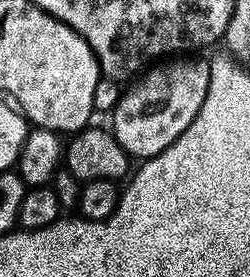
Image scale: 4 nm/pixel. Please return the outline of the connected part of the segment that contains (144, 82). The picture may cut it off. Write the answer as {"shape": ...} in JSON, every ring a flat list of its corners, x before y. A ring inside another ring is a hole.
{"shape":[[172,58,167,62,157,63,121,91,118,106,110,114,110,131,129,157,147,158,162,154,162,150,173,144,182,134,182,130,186,130,190,122,194,122,198,110,202,110,202,102,206,102,206,89,210,86,210,63,207,59,192,59,196,58]]}

